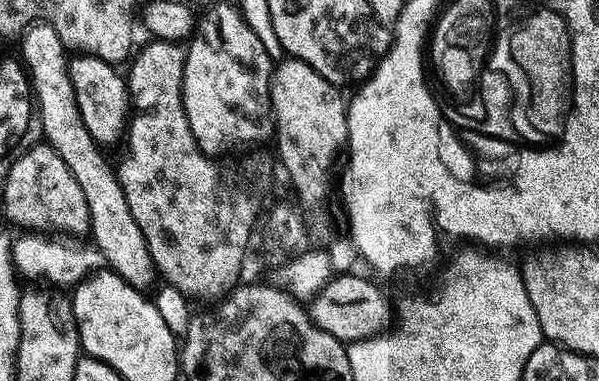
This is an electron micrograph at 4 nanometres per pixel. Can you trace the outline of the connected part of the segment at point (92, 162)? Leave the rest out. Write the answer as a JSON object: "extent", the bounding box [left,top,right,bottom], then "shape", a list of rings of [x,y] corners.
{"extent":[20,20,156,292],"shape":[[[41,20],[27,26],[20,35],[20,41],[20,58],[28,71],[36,109],[43,121],[45,141],[60,156],[60,160],[68,164],[72,176],[76,176],[76,184],[80,184],[80,192],[84,192],[84,200],[88,200],[93,243],[101,251],[109,269],[130,286],[143,292],[149,291],[149,286],[156,279],[154,261],[148,252],[144,232],[140,232],[140,224],[136,224],[132,208],[128,208],[128,200],[124,196],[124,188],[118,182],[115,169],[105,162],[103,147],[94,141],[88,128],[84,128],[84,120],[80,116],[80,108],[76,104],[72,88],[65,44],[60,40],[56,28]]]}

